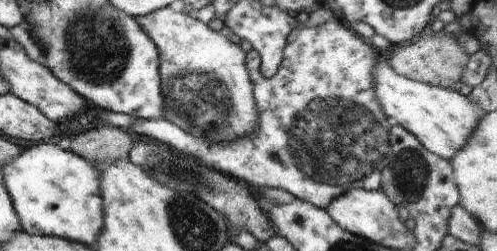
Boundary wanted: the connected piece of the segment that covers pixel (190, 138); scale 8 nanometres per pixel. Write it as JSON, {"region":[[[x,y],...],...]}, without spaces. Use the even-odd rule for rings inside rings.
{"region":[[[333,18],[316,27],[293,28],[291,38],[283,49],[279,71],[273,77],[265,77],[261,73],[261,60],[257,50],[251,49],[246,55],[245,65],[259,111],[259,127],[251,135],[239,137],[233,143],[207,145],[203,139],[197,139],[195,135],[179,129],[163,118],[138,118],[131,125],[131,132],[157,143],[161,141],[181,153],[195,155],[205,165],[243,181],[247,186],[283,189],[299,201],[307,201],[319,209],[327,209],[333,199],[353,188],[379,190],[381,172],[391,157],[389,135],[393,123],[375,99],[373,67],[378,61],[371,45],[365,43],[363,37],[351,27],[346,27],[344,20]]]}

